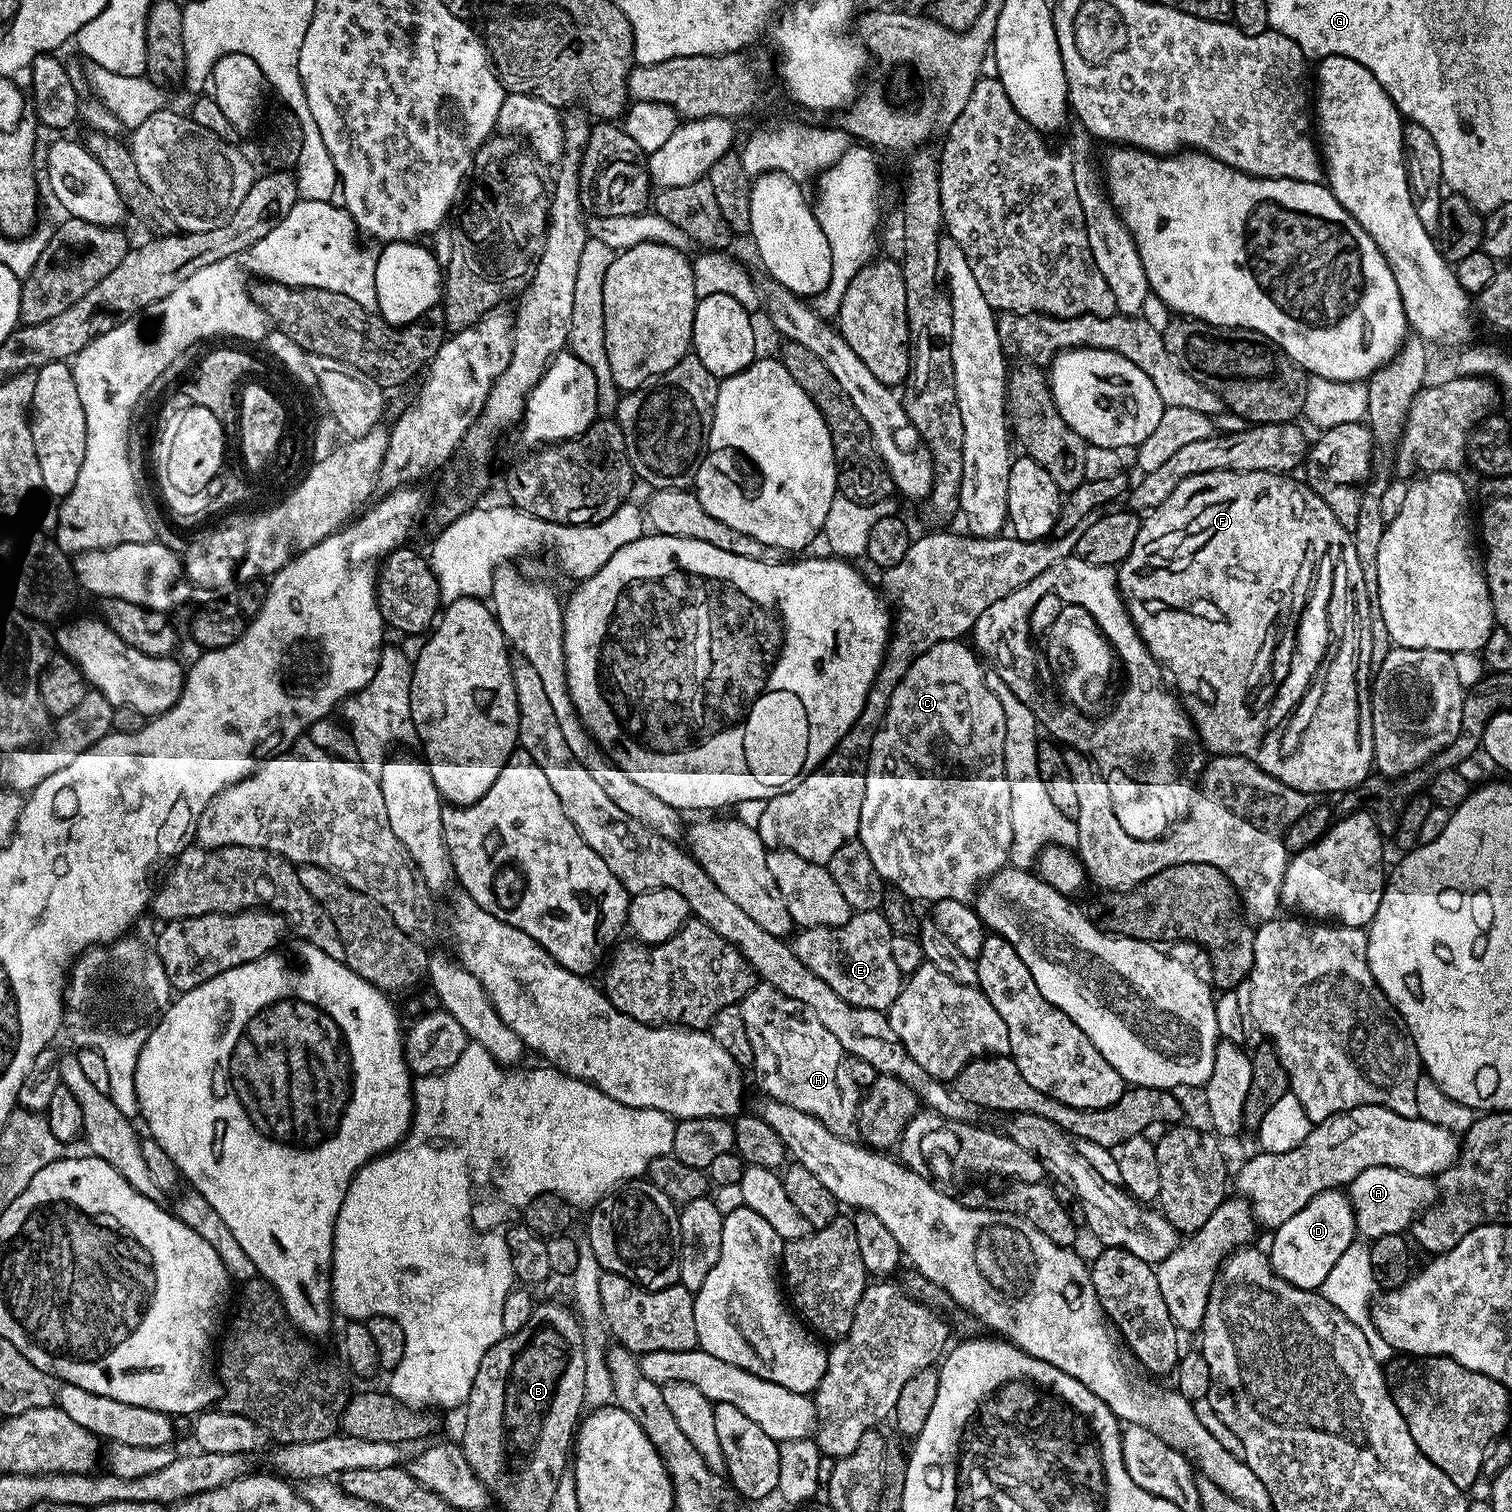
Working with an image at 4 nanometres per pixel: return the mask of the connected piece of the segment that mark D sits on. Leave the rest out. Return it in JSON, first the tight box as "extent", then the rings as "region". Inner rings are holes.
{"extent":[1270,1190,1357,1290],"region":[[[1340,1190],[1318,1194],[1310,1198],[1310,1202],[1294,1214],[1294,1218],[1286,1218],[1273,1236],[1276,1237],[1272,1240],[1270,1251],[1272,1269],[1295,1288],[1319,1290],[1322,1282],[1326,1282],[1326,1274],[1334,1270],[1334,1262],[1338,1262],[1338,1258],[1342,1258],[1343,1252],[1357,1239],[1352,1203]]]}

